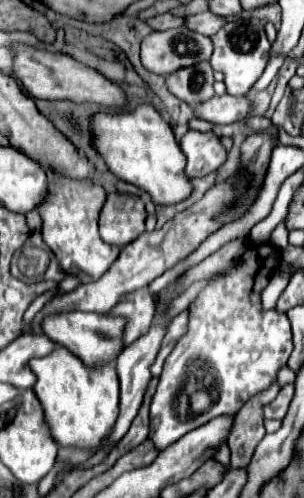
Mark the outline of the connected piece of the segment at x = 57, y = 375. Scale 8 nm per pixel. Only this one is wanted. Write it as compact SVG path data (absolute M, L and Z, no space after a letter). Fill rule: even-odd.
M60 346L44 358L32 358L28 364L38 378L34 392L44 406L54 440L60 446L96 450L118 418L118 380L114 364L108 364L108 368L88 368L78 356Z

